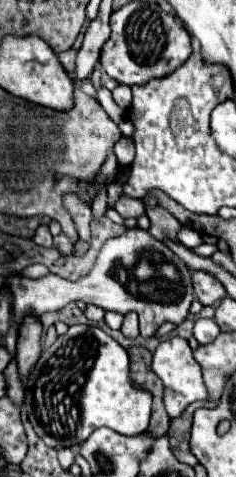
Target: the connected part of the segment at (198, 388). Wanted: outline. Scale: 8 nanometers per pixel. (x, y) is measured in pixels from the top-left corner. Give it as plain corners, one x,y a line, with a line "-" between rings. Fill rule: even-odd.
170,337
170,339
162,341
158,345
158,349
154,351
150,369
156,373
156,377
164,385
164,407
166,407
166,413
168,413
170,419
178,419
190,403
194,403
194,401
206,401
208,393
206,393
206,387
204,387
198,363
194,361
192,349
190,349
190,345
188,345
186,339
182,339
182,337

